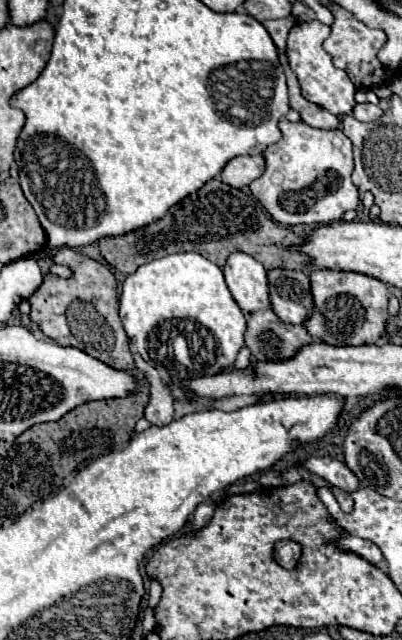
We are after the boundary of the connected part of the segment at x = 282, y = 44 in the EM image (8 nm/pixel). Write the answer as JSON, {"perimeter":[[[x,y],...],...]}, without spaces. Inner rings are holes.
{"perimeter":[[[288,16],[288,18],[280,18],[280,20],[264,20],[264,28],[268,30],[268,34],[272,36],[276,48],[280,50],[280,56],[284,56],[284,50],[286,50],[286,36],[290,32],[290,28],[294,26],[294,16]]]}

